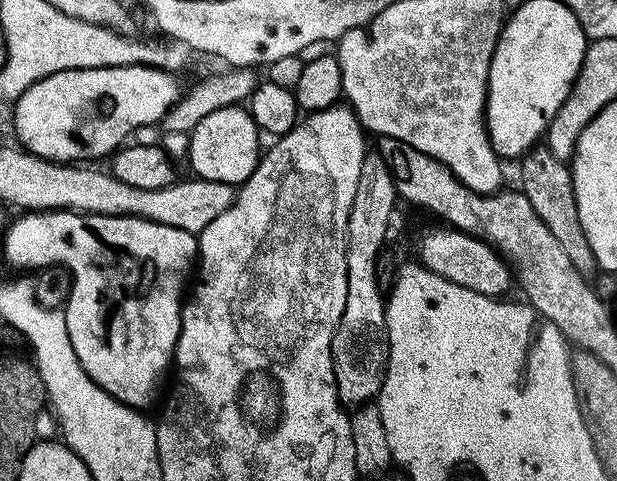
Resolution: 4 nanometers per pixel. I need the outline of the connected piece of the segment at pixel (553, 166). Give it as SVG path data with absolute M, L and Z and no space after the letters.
M538 144L520 158L521 185L519 192L527 195L535 215L543 219L547 231L555 235L567 254L567 259L587 279L592 278L593 272L598 272L599 266L595 259L595 251L591 251L591 243L587 243L587 231L583 231L583 223L579 223L579 207L575 203L575 183L573 182L572 168L566 162L555 159L555 155L545 146Z

